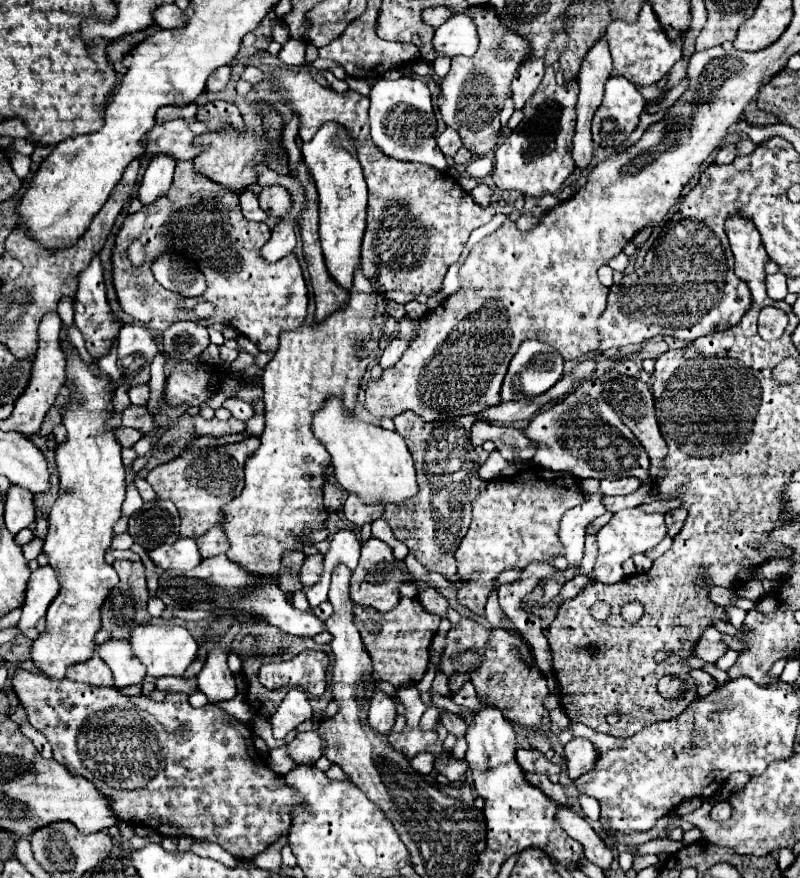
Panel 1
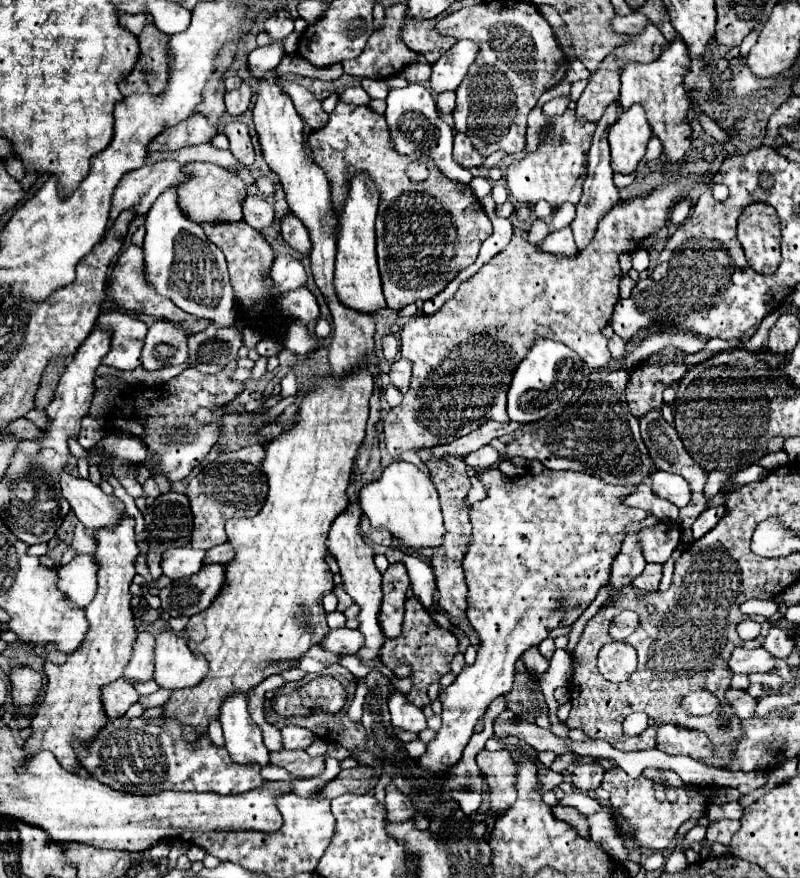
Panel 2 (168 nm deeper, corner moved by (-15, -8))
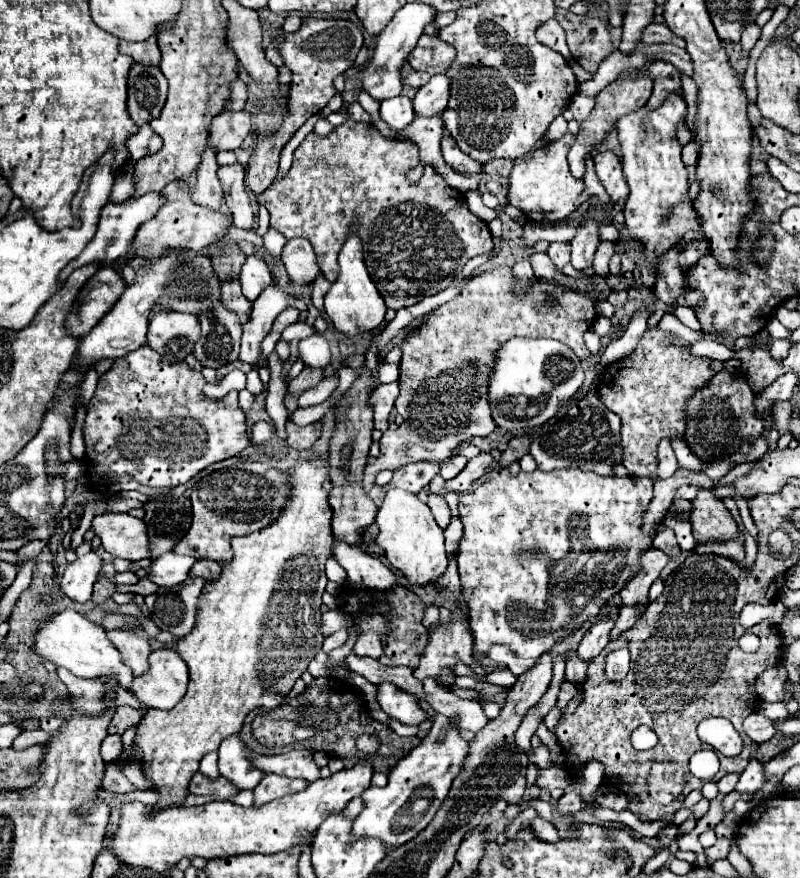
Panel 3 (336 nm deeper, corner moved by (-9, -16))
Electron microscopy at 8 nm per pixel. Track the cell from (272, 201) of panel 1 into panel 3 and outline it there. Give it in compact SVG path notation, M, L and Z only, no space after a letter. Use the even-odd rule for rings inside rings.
M291 238L283 246L281 260L287 268L287 274L297 284L309 284L317 276L319 266L315 260L313 246L305 238Z

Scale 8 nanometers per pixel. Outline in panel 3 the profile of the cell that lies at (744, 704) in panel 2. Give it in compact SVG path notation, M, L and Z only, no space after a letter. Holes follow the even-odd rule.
M761 712L749 714L749 718L743 720L743 730L755 742L765 742L775 734L773 722L767 716L763 716Z

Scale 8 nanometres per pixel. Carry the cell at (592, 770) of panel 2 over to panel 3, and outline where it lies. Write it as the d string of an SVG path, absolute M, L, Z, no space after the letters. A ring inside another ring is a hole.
M565 792L561 798L559 798L559 802L557 802L559 806L557 806L557 810L559 812L577 812L577 810L581 810L583 808L583 800L581 800L581 796L577 794L577 792Z

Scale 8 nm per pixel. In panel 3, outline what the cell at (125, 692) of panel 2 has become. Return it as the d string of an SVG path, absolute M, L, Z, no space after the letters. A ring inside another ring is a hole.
M119 706L111 724L109 724L109 734L123 734L129 726L139 724L143 718L141 710L135 710L131 706Z

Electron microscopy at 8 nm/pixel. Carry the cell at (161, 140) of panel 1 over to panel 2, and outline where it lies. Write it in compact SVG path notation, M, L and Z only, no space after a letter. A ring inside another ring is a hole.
M163 160L127 172L115 188L115 196L111 202L111 222L123 210L133 210L135 216L147 214L165 188L179 186L183 184L183 180L185 174L181 172L181 166L173 160Z

